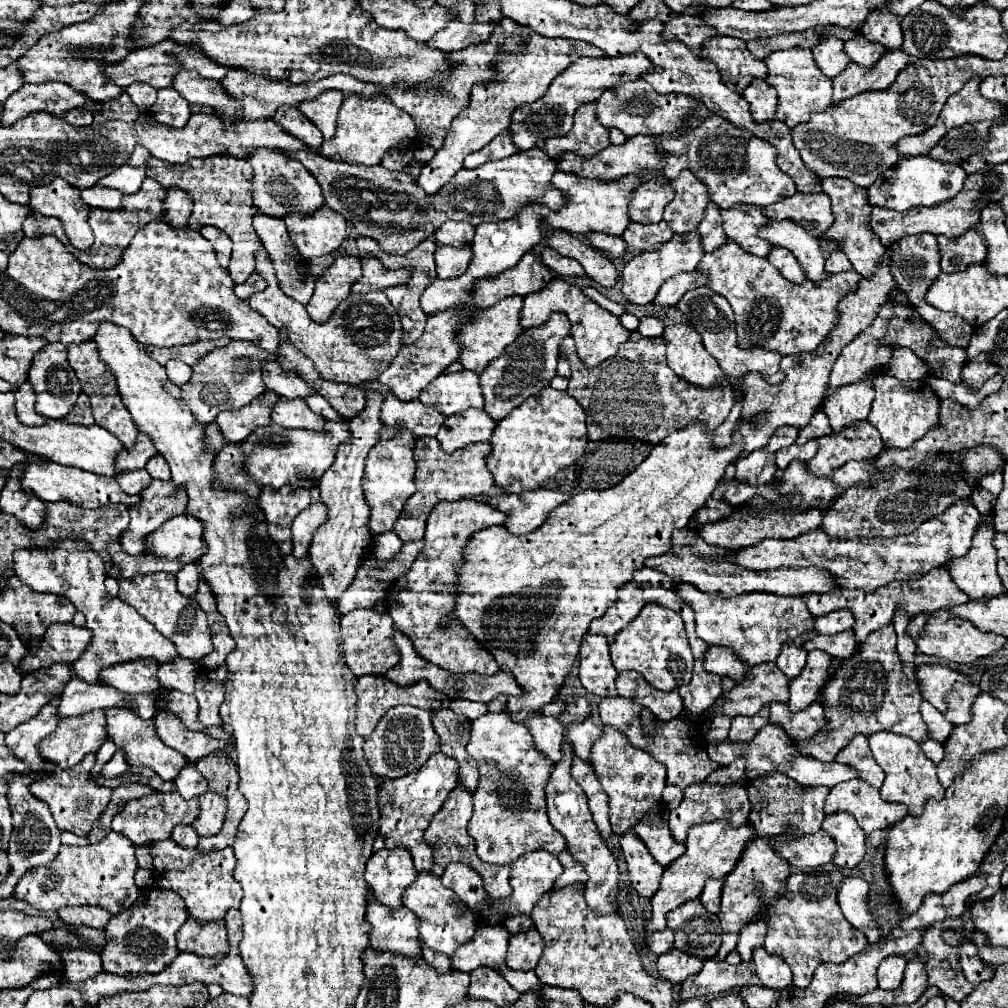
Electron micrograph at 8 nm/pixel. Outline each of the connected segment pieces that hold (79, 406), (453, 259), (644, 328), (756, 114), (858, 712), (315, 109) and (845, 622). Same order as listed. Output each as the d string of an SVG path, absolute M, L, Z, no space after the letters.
M80 393L78 403L70 411L70 415L66 417L66 421L80 423L80 425L92 425L94 423L94 417L92 417L92 411L90 411L90 401L88 401L88 397L84 393Z
M438 247L436 249L436 271L438 279L452 279L468 269L468 261L472 259L472 247L468 249L452 249L452 247Z
M646 317L640 321L640 327L638 327L638 333L644 335L644 337L660 337L664 331L664 323L656 317Z
M754 79L752 85L748 85L744 89L742 95L750 105L750 113L752 113L754 121L762 123L762 121L774 119L778 97L776 97L776 89L772 89L772 85L768 85L764 79Z
M892 625L872 631L864 641L860 641L858 651L842 661L836 673L824 687L822 705L826 715L826 725L808 741L794 741L800 755L814 757L818 761L832 761L840 749L844 749L852 737L870 737L878 731L890 731L906 735L918 743L928 739L928 727L920 715L920 691L918 683L910 681L904 671L900 657L896 653L896 633Z
M324 91L320 97L302 101L298 109L322 131L324 139L332 139L336 133L336 115L344 97L338 91Z
M838 609L824 617L816 617L816 631L822 635L836 635L852 627L854 627L854 615L848 609Z

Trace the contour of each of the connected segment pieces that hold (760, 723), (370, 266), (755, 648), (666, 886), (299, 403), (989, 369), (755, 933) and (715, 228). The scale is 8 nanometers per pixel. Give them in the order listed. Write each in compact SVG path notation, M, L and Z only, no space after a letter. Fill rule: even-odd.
M764 705L764 709L760 709L760 713L754 717L734 717L730 727L730 741L752 741L752 737L768 723L768 717L768 705Z
M374 257L362 259L362 279L352 285L352 293L368 293L368 291L384 291L392 285L406 285L412 269L402 271L388 271L384 265Z
M678 583L676 593L696 613L696 635L708 645L724 645L734 649L750 667L776 661L786 641L808 633L814 627L814 617L808 613L802 597L780 597L772 593L744 593L736 597L720 597L698 591L690 583Z
M714 821L714 823L702 823L694 825L688 833L686 839L686 853L678 857L670 867L666 867L662 875L662 883L658 893L650 899L652 903L652 919L648 923L648 931L660 931L666 929L666 913L682 905L684 901L696 899L702 893L702 887L706 879L724 879L732 867L740 861L744 849L752 839L758 837L758 831L750 825L744 823L740 827L734 827L728 821Z
M280 397L272 407L272 421L284 427L298 427L298 429L314 429L320 431L326 425L326 419L318 417L310 411L304 399L284 399Z
M976 357L976 361L970 361L964 367L964 383L968 383L972 389L980 389L980 385L996 375L1000 371L998 365L992 365L988 357Z
M760 917L760 921L752 921L752 925L746 925L740 931L740 941L736 951L740 953L744 963L752 963L752 949L764 943L764 935L766 935L766 919Z
M708 203L706 211L704 211L704 219L698 225L700 237L702 237L702 247L704 251L714 251L720 245L726 243L726 235L722 231L722 217L720 217L720 209L714 203Z

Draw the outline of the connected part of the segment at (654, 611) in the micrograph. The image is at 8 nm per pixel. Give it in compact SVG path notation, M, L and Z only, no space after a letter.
M656 603L644 605L640 615L616 633L610 643L610 655L616 671L638 671L660 691L674 691L680 685L688 685L692 677L694 657L684 631L684 621L676 611Z

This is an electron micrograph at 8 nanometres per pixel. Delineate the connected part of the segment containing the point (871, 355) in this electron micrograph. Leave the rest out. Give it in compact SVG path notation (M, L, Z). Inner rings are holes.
M884 305L874 323L864 333L860 333L850 345L844 347L830 373L824 397L840 389L840 385L852 385L852 381L862 381L862 377L868 377L870 369L886 365L890 361L892 347L880 345L880 339L888 329L890 317L892 317L892 307Z

